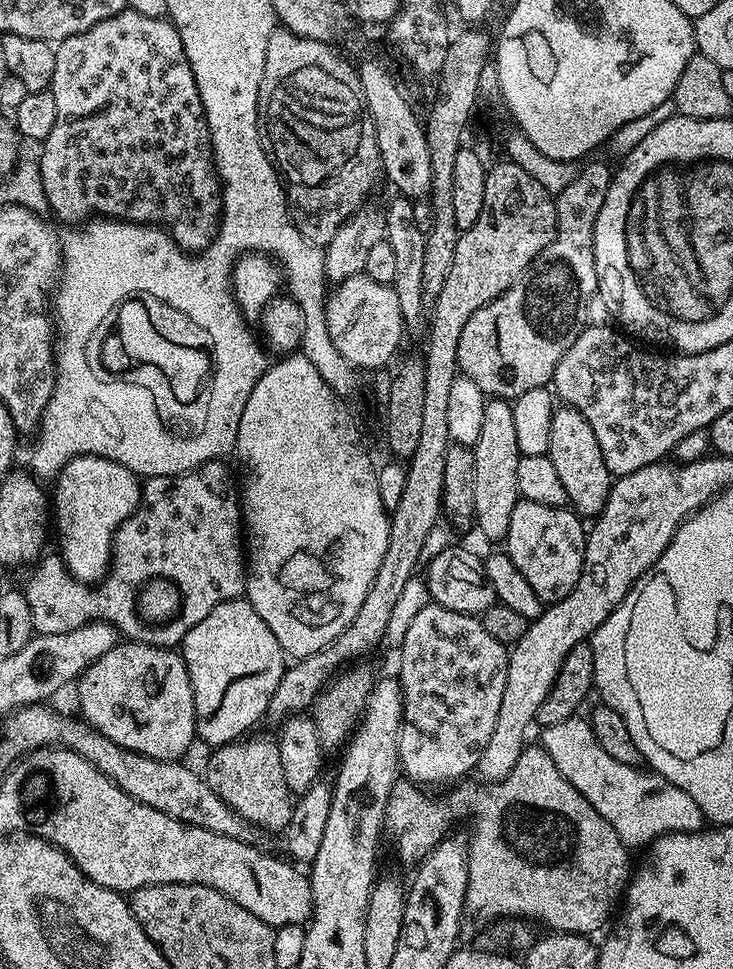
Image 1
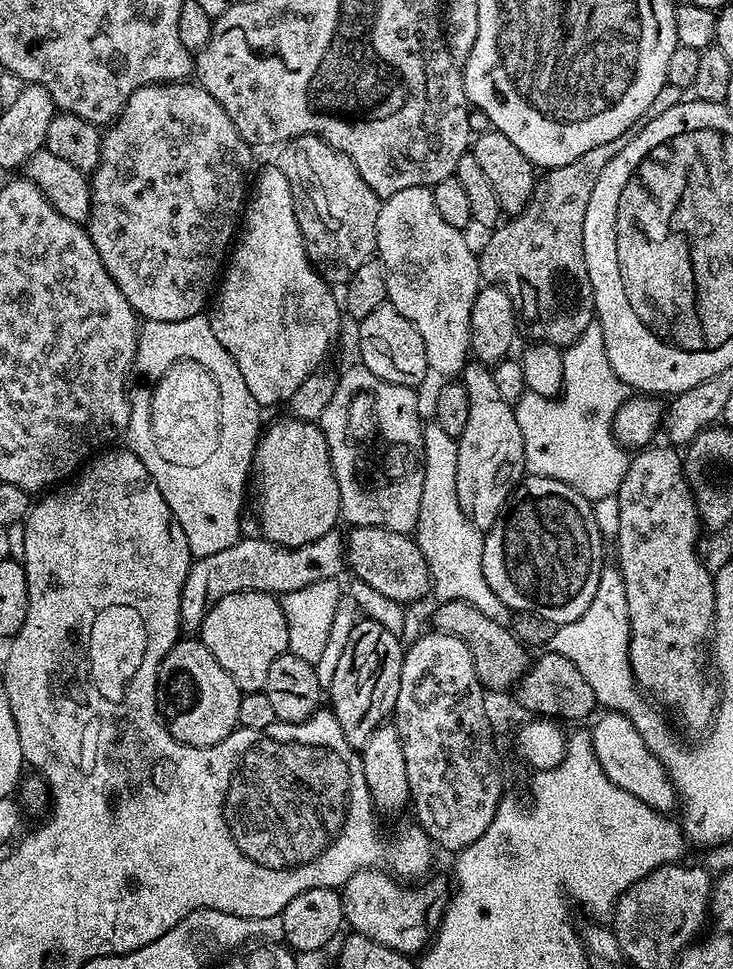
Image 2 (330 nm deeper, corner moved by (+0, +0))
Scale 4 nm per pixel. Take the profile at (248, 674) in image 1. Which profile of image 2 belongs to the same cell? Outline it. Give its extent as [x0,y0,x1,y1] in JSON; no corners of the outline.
[198,592,288,693]

